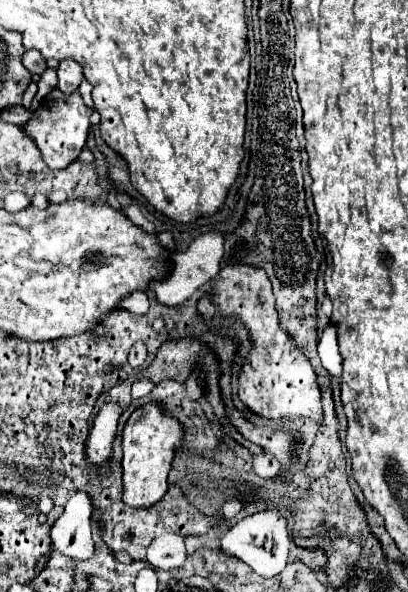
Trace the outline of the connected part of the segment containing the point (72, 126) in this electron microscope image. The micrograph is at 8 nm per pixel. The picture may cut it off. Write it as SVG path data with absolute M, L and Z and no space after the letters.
M54 89L42 99L34 117L24 125L24 131L34 139L34 143L42 151L44 163L50 169L66 169L72 161L76 161L80 151L86 147L86 139L90 133L90 113L92 109L84 105L78 91L70 97L64 97L58 89Z

